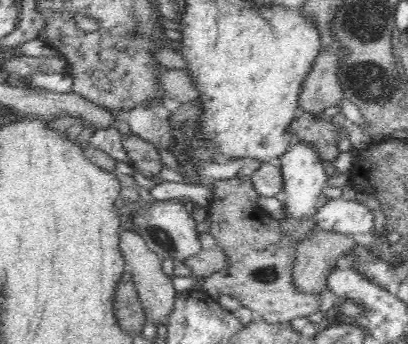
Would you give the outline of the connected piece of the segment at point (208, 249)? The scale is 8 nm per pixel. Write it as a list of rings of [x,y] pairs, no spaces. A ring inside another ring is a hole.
[[[199,233],[198,239],[201,250],[193,256],[176,260],[175,264],[187,265],[193,275],[207,278],[209,275],[220,270],[225,270],[227,257],[222,248],[216,243],[214,236],[210,233]]]

